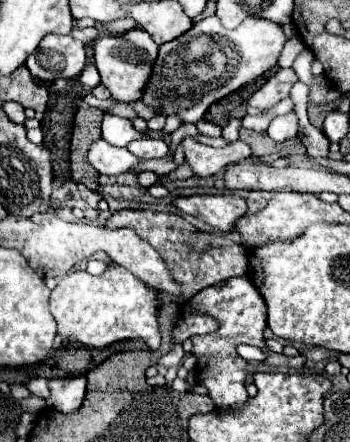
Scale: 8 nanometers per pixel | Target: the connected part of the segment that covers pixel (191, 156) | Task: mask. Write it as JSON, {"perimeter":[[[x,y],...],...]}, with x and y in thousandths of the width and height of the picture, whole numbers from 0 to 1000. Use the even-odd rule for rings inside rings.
{"perimeter":[[[529,310],[517,319],[517,328],[529,337],[534,369],[546,373],[546,382],[569,400],[614,396],[614,391],[637,387],[649,373],[700,364],[717,351],[711,328],[694,319],[671,319],[660,328],[614,337],[614,333],[591,333],[591,328],[563,324],[551,310]]]}

